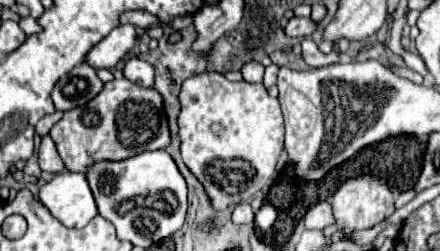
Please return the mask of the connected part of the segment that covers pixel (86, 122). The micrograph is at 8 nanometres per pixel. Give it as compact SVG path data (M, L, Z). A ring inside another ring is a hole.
M112 79L110 83L104 85L102 93L88 101L84 107L76 107L64 113L64 117L52 127L50 131L52 141L56 143L56 149L66 165L68 171L80 171L84 173L86 167L94 161L100 159L128 159L132 155L144 153L144 151L156 151L164 149L170 143L170 133L168 133L168 123L166 115L162 109L162 97L156 89L146 89L140 85L134 85L128 79Z

